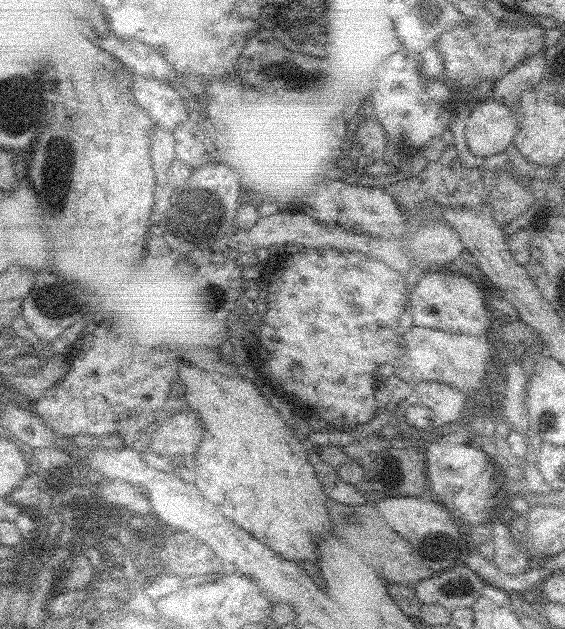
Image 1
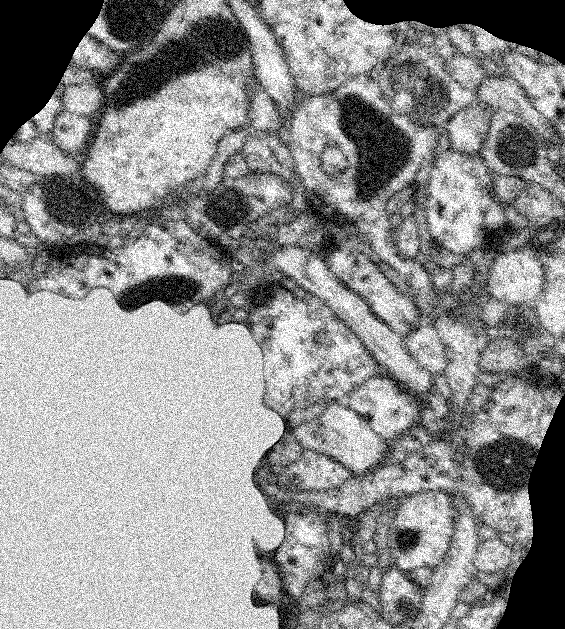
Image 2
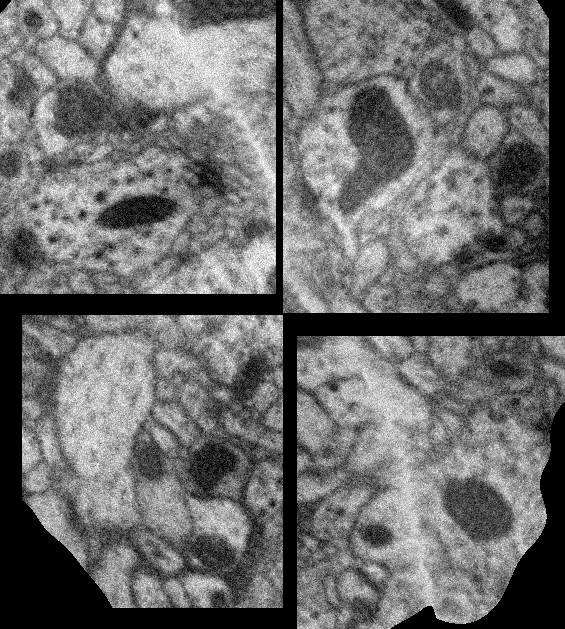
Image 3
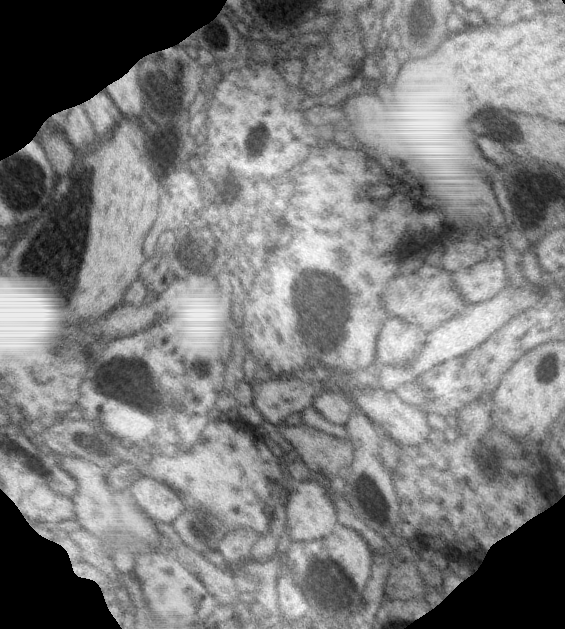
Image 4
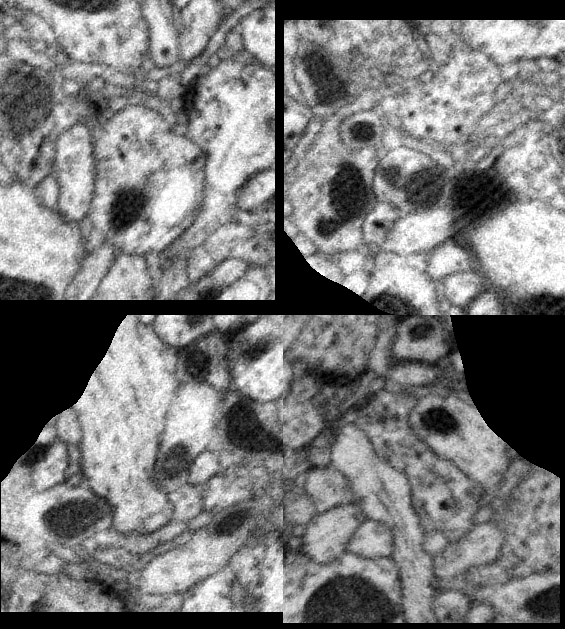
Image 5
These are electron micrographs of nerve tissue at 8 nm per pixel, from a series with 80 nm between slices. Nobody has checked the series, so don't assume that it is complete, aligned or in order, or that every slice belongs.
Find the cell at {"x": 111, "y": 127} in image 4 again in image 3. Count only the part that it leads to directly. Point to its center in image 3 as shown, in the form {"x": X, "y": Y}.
{"x": 100, "y": 37}

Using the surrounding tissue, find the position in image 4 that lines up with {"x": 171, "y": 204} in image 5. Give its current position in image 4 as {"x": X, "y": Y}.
{"x": 126, "y": 421}

